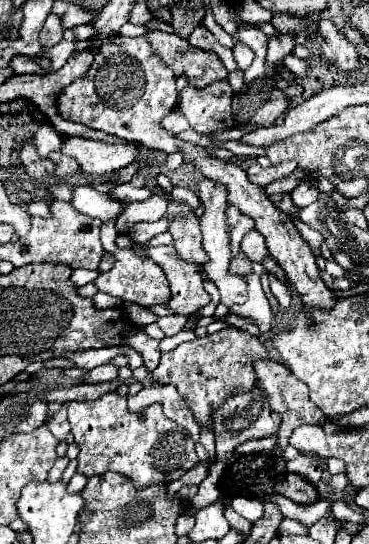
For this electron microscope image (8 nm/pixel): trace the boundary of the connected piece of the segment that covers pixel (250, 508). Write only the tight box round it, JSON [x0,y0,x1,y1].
[237,497,263,523]

